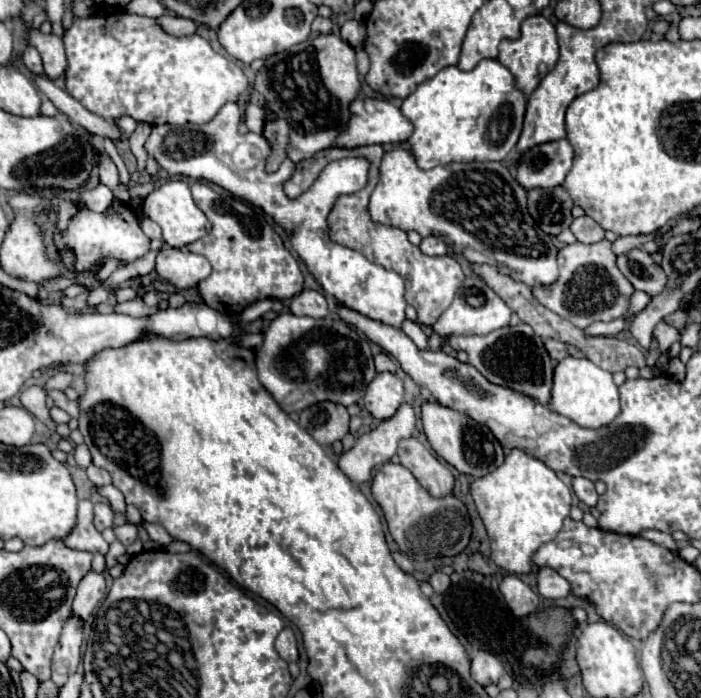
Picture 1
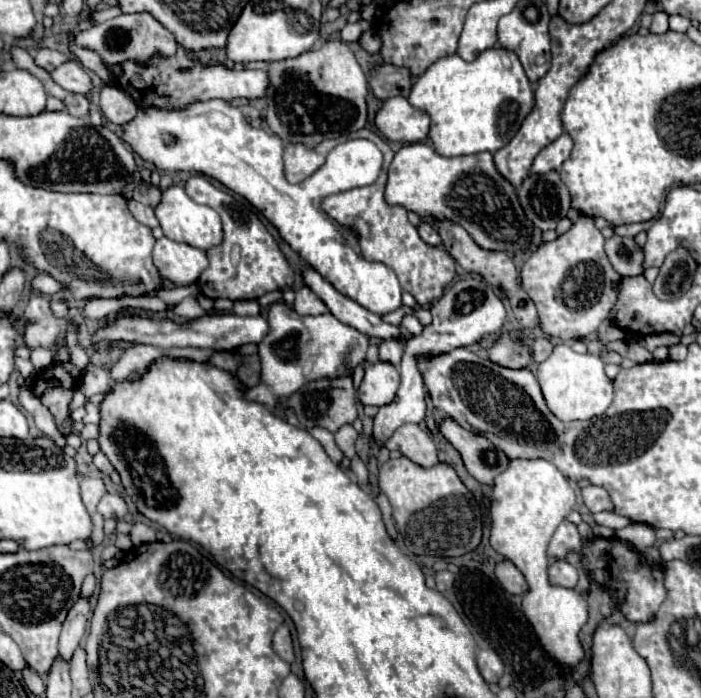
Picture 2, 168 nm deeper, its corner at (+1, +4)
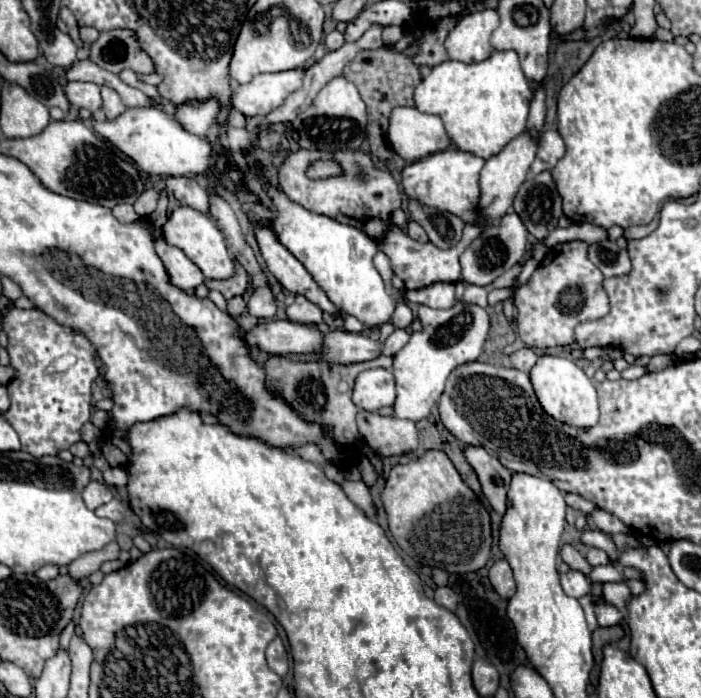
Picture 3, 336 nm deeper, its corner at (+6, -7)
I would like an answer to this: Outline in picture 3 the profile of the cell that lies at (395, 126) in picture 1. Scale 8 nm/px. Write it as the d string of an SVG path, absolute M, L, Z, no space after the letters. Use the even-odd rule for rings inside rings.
M394 108L388 138L394 152L406 162L416 162L452 146L442 118L418 112L418 108Z

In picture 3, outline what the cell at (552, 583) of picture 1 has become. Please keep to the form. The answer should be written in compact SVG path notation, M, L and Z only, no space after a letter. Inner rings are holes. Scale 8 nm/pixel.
M570 570L568 574L560 574L560 582L562 582L562 588L568 596L580 598L580 596L590 594L590 582L582 572Z

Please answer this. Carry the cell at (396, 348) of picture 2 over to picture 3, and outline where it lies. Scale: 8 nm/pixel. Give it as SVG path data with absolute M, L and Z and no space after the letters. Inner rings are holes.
M396 328L396 330L386 338L386 342L384 342L384 354L386 354L386 356L398 354L408 340L410 340L410 334L408 334L406 330L398 330L398 328Z

